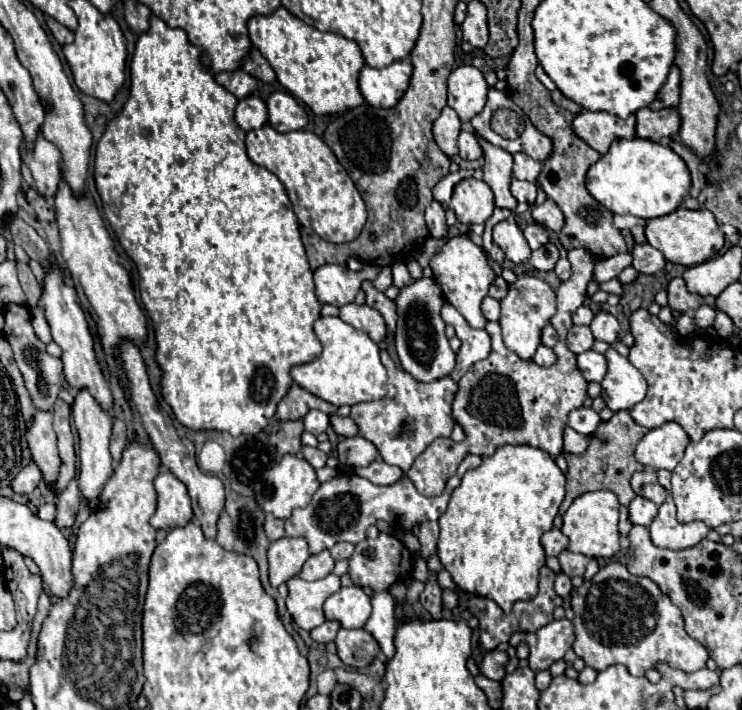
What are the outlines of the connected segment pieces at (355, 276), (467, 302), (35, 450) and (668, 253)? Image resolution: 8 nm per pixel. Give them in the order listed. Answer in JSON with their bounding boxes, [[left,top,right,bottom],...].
[[314,264,380,306],[430,234,496,328],[26,410,60,488],[646,208,724,266]]

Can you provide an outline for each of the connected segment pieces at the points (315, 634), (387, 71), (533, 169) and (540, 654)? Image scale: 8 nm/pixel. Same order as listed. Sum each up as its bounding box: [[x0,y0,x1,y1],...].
[[310,620,340,644],[358,60,412,108],[514,152,542,182],[510,620,574,672]]

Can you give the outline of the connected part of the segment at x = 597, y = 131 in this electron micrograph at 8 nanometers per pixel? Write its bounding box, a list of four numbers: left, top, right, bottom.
[572,110,636,154]

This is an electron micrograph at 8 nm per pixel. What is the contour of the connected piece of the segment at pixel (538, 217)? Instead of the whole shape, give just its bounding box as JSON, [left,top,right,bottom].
[532,198,564,232]

